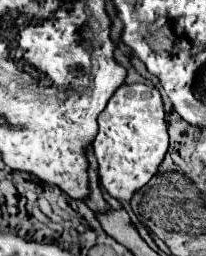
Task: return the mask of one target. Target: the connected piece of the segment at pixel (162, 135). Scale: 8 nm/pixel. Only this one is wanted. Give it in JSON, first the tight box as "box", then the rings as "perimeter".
{"box":[94,84,168,200],"perimeter":[[[122,84],[98,118],[100,132],[94,142],[102,186],[116,200],[130,200],[156,172],[168,150],[168,126],[158,88],[148,84]]]}

